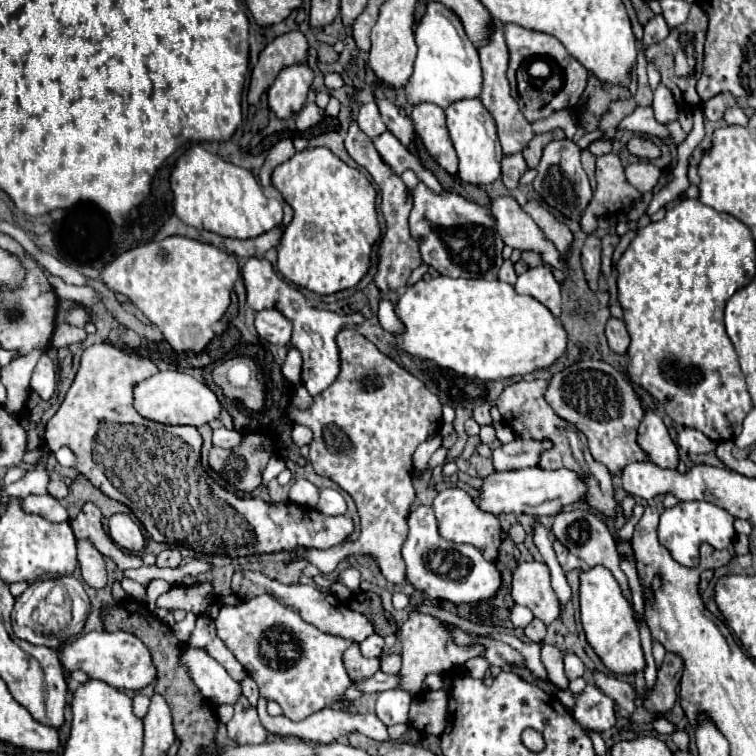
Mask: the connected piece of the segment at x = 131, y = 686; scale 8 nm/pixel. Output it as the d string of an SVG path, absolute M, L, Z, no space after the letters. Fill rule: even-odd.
M90 631L80 635L76 641L66 643L60 649L60 665L64 669L66 681L70 679L68 675L76 669L88 673L90 679L100 679L116 689L124 691L140 691L148 687L156 679L156 667L150 659L150 653L146 645L136 637L126 631Z

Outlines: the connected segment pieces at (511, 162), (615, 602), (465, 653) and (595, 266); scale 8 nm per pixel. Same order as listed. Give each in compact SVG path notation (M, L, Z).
M520 153L502 159L502 181L508 189L518 187L518 181L520 181L524 171L526 171L526 163L524 163Z
M592 567L590 571L580 573L580 619L590 647L596 651L608 671L616 675L644 671L646 663L632 609L626 599L622 599L622 591L606 567Z
M414 611L410 619L402 625L400 643L402 643L402 669L398 673L400 677L398 689L408 691L410 695L416 695L422 691L422 681L426 679L426 675L430 673L440 675L450 669L458 669L468 659L482 655L478 647L454 647L454 643L450 643L450 635L446 635L446 627L442 627L442 621L432 615L424 615L420 611Z
M588 235L584 247L582 247L582 269L584 277L588 281L588 287L592 291L598 289L598 277L600 277L600 239L596 235Z

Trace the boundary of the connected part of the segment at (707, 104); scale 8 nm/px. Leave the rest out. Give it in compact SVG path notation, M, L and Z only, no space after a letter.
M722 93L722 95L716 95L714 99L708 99L702 103L702 111L704 111L704 117L708 121L718 121L724 117L724 111L728 107L736 107L736 99L730 95L730 93Z

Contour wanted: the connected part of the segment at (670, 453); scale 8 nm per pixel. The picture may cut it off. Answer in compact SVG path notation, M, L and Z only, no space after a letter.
M646 411L646 417L638 429L638 443L646 451L648 461L664 469L678 467L678 447L672 441L664 421L656 413Z

